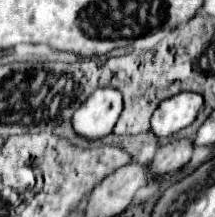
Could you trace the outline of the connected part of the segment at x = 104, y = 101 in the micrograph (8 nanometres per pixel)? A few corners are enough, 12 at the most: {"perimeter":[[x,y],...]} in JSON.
{"perimeter":[[98,87],[74,113],[88,139],[112,133],[122,93]]}

